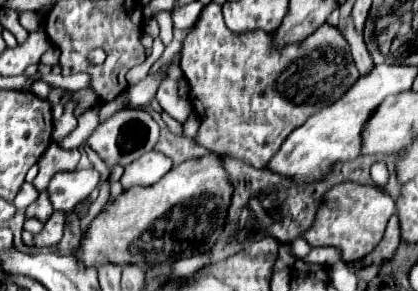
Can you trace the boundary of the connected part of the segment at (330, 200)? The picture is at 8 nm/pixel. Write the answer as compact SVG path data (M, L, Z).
M342 183L326 193L324 203L318 209L316 221L304 233L304 239L312 247L320 247L320 245L340 247L344 261L354 263L366 257L380 243L392 213L394 213L394 201L388 193L382 193L378 187Z

